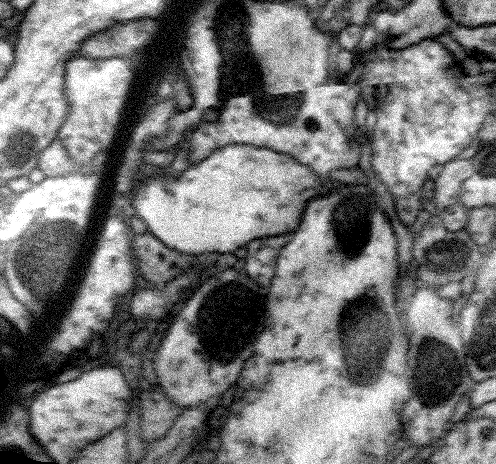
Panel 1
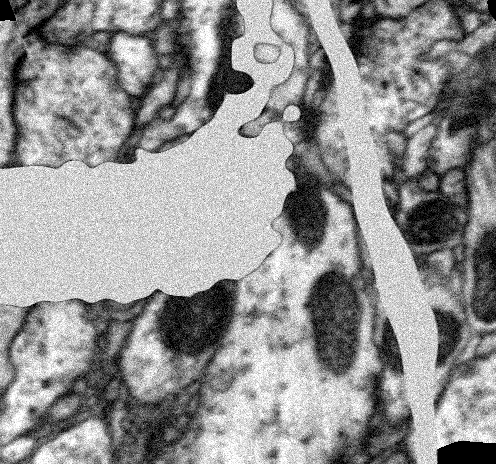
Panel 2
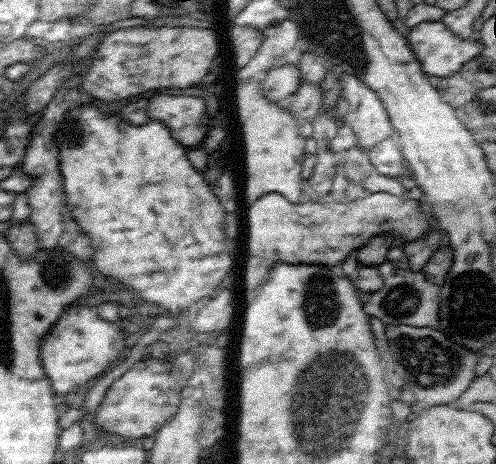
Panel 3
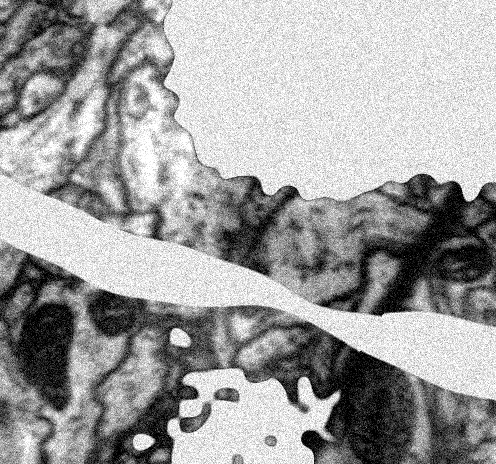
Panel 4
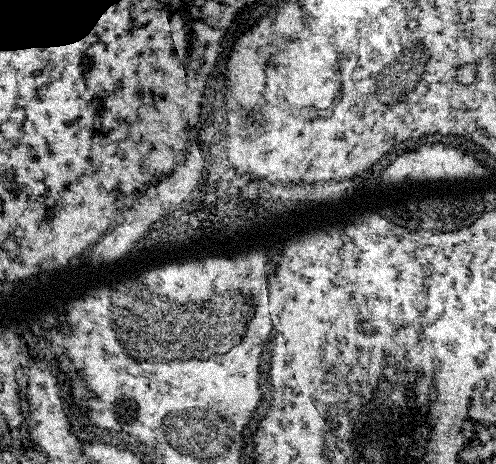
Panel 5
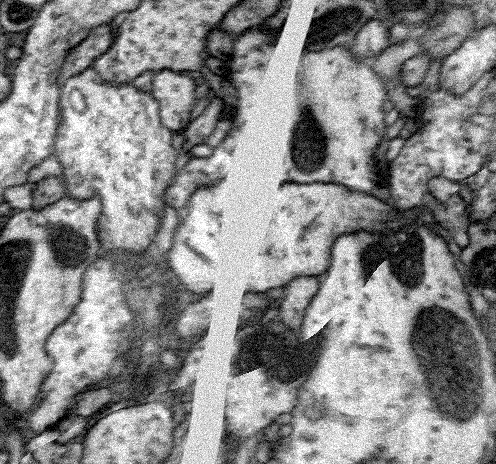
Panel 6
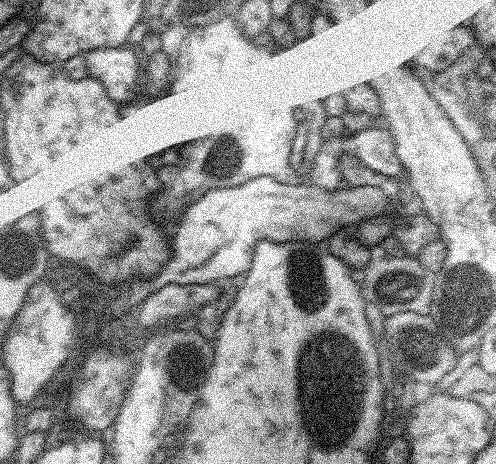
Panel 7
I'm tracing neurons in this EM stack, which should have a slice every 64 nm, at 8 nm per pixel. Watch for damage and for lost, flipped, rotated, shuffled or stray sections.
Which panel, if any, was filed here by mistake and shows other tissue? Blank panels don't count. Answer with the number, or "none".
5

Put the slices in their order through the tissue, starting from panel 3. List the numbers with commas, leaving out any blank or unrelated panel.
3, 7, 4, 6, 2, 1

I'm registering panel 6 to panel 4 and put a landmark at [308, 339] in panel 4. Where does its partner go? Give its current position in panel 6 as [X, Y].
[279, 301]

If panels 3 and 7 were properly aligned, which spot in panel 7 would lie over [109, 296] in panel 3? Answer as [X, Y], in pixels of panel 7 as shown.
[62, 281]

